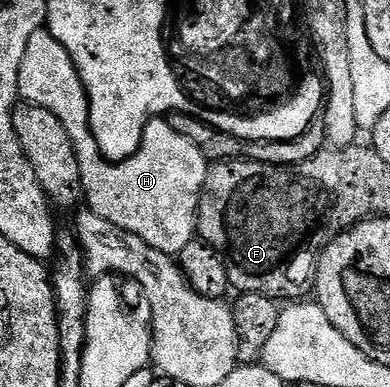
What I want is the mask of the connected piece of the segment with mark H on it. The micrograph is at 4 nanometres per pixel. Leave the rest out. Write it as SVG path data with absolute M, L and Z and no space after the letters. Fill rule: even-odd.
M46 27L29 35L25 59L21 59L19 95L26 104L45 107L45 111L57 115L57 119L61 119L61 127L69 131L69 139L73 139L73 151L77 151L77 163L81 167L85 205L90 212L101 215L101 219L109 219L109 223L117 223L117 227L125 231L133 231L137 239L145 239L149 247L157 247L157 251L162 253L178 255L196 236L195 216L199 214L199 196L207 178L209 162L195 144L185 139L185 135L177 135L177 131L173 131L170 120L151 120L143 132L141 147L127 161L106 161L97 147L97 139L93 139L87 92L77 67L69 51L65 51L65 47L53 39Z

